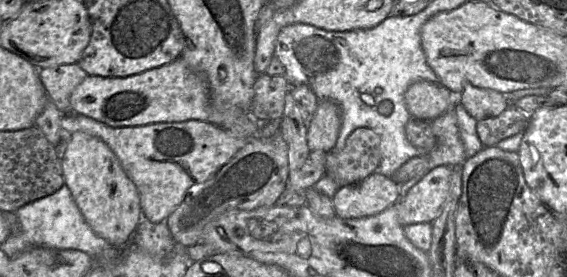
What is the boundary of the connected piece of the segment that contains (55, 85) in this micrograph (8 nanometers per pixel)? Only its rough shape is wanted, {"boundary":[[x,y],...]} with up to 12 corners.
{"boundary":[[78,63],[39,69],[48,98],[74,113],[72,92],[87,75]]}

